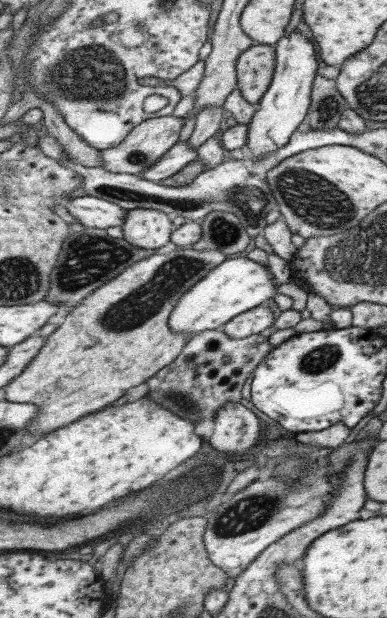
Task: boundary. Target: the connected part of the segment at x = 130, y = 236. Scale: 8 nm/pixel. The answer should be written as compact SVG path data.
M130 209L121 227L123 239L143 249L162 248L172 236L168 216L154 209Z

